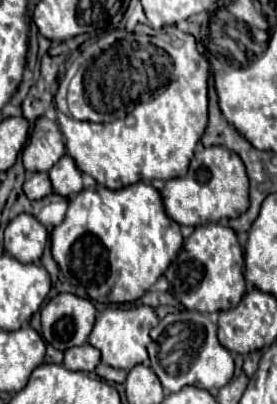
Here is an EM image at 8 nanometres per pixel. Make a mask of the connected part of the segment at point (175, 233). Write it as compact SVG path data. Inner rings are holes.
M144 181L118 191L104 185L82 189L70 199L66 217L54 227L50 239L52 257L62 273L70 271L86 287L90 299L102 303L142 297L182 247L180 225L166 215L160 193Z

